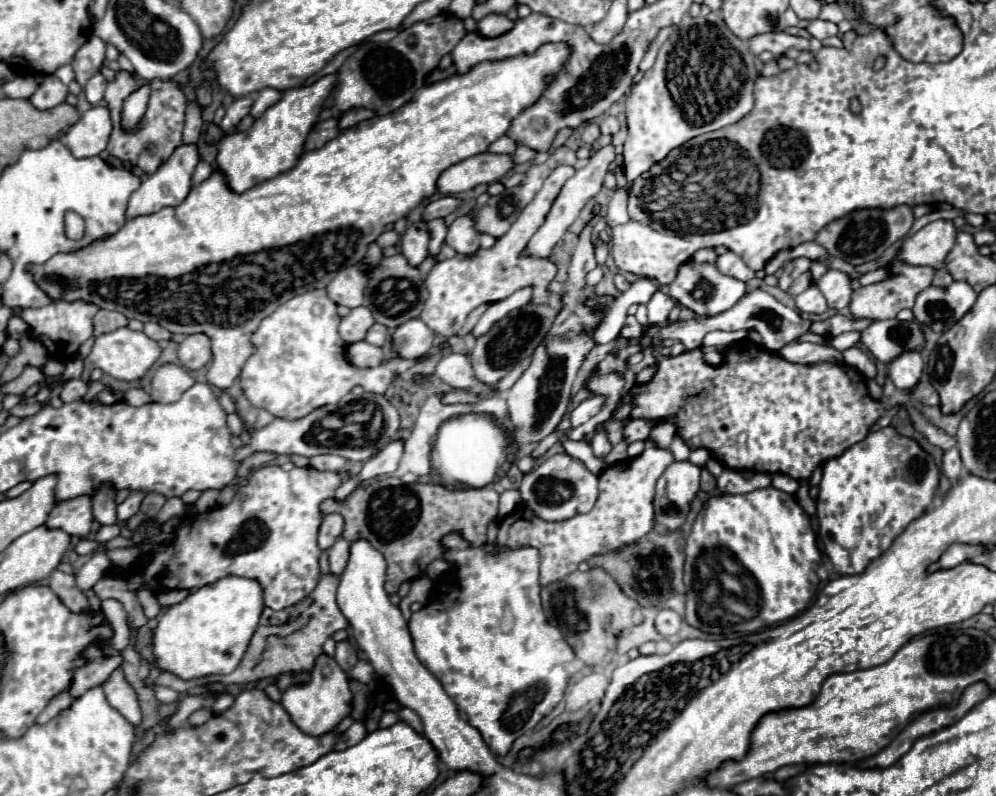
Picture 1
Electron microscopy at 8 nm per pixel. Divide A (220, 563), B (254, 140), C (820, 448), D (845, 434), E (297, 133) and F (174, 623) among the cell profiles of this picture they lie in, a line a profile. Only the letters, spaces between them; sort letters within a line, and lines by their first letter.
A
B E
C D
F

